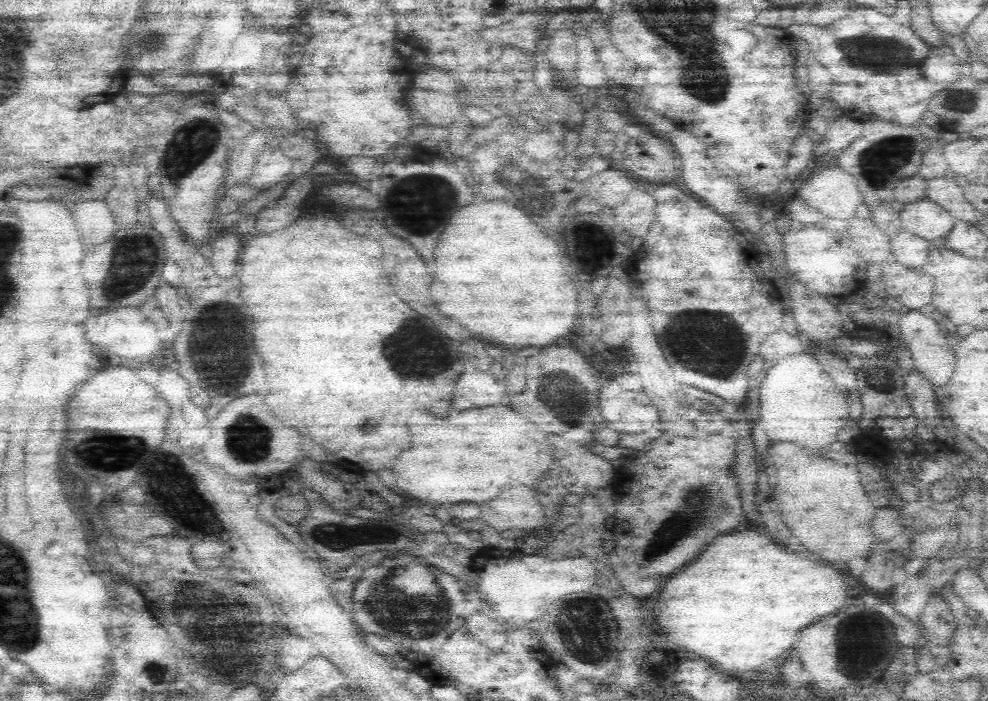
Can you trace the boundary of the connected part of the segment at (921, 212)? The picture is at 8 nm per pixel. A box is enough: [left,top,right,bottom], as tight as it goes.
[896,198,956,240]

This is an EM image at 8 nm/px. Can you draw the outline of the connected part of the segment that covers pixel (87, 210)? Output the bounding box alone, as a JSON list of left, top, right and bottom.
[72,200,117,246]

